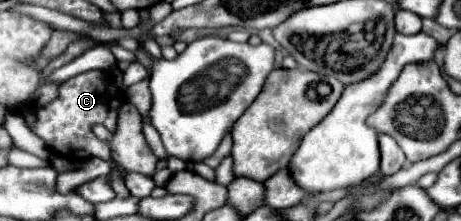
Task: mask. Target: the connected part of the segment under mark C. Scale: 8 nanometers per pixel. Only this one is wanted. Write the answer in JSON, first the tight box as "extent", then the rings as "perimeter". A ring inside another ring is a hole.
{"extent":[29,70,125,160],"perimeter":[[[89,70],[83,74],[77,74],[69,80],[65,80],[59,86],[59,94],[55,100],[43,106],[35,106],[35,122],[29,124],[31,132],[35,132],[39,138],[45,140],[47,148],[55,154],[61,154],[67,160],[87,160],[87,158],[111,158],[111,148],[109,142],[95,138],[91,132],[93,124],[103,124],[109,132],[117,130],[117,120],[119,120],[119,108],[125,104],[125,96],[117,88],[117,92],[111,94],[115,84],[111,82],[109,74],[103,70]]]}

